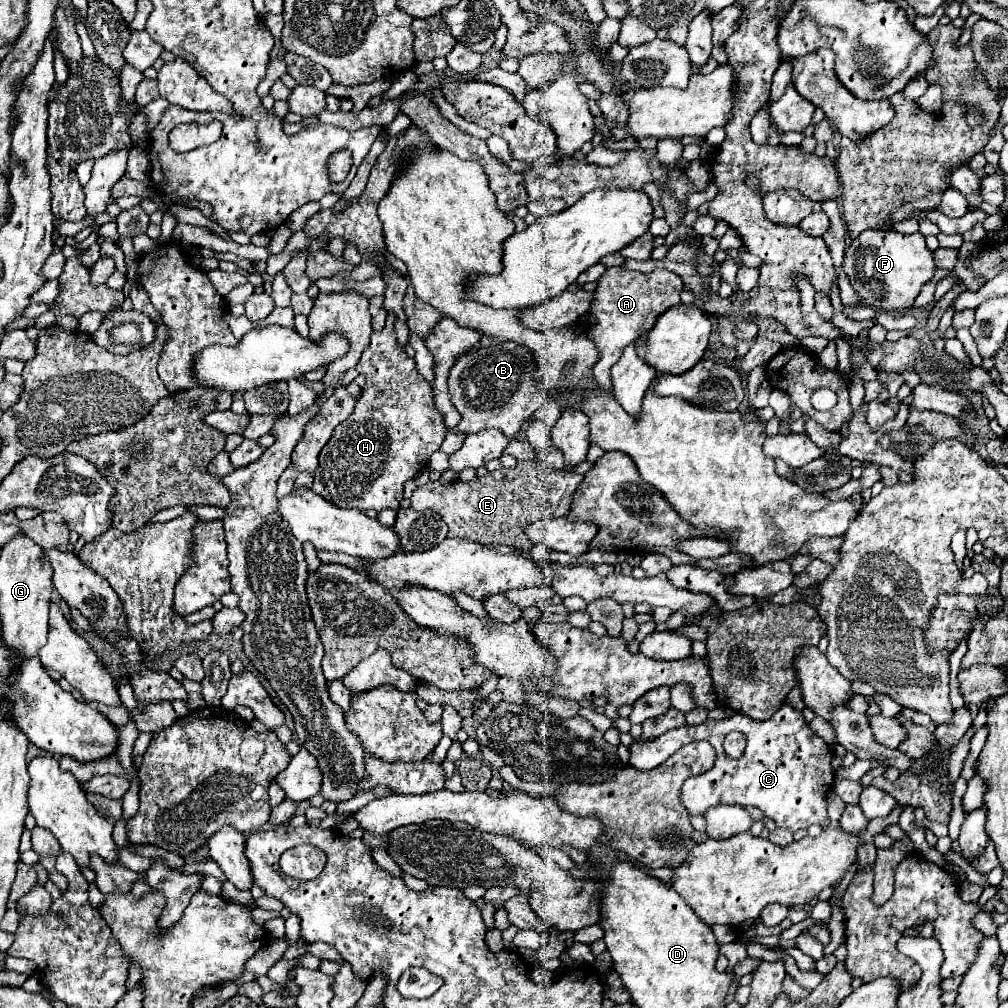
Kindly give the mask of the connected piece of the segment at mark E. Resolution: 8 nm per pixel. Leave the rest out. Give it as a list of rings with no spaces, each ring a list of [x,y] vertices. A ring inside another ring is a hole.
[[[531,461],[531,463],[517,463],[513,469],[497,469],[487,473],[485,477],[475,477],[473,481],[451,481],[449,485],[443,485],[441,481],[429,481],[423,487],[417,487],[417,491],[411,497],[411,505],[423,507],[423,509],[433,509],[437,511],[443,521],[449,527],[447,537],[459,537],[459,539],[469,539],[481,545],[507,545],[515,551],[519,551],[523,557],[531,557],[533,543],[525,535],[525,527],[531,525],[533,521],[545,519],[545,517],[565,517],[571,511],[573,505],[573,495],[583,481],[583,475],[571,473],[565,475],[563,471],[549,469],[543,461]]]

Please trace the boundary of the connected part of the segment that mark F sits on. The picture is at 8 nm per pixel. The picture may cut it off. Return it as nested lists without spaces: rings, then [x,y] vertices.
[[[863,231],[863,235],[853,239],[845,249],[843,269],[863,305],[889,311],[911,309],[923,285],[933,279],[937,267],[921,233],[905,235],[897,231]]]

